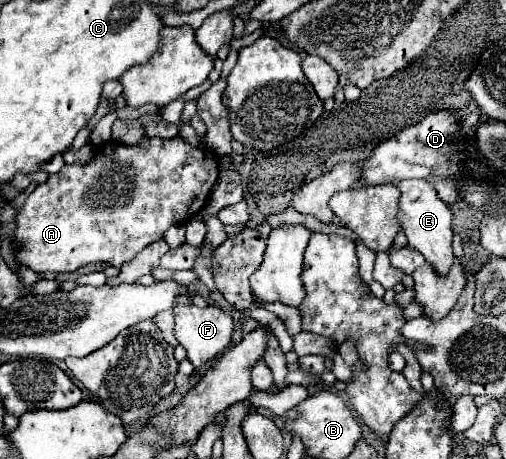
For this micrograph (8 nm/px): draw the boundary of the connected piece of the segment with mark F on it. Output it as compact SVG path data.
M178 304L174 306L174 314L176 314L176 340L186 348L188 360L196 368L214 360L218 354L222 354L230 346L234 322L232 322L232 316L228 312L222 312L218 306L208 304L200 308L194 304Z

